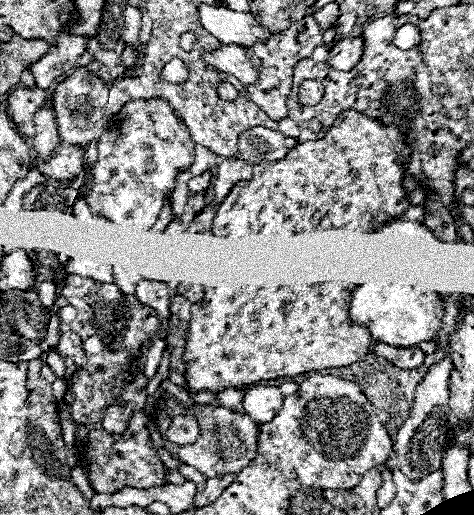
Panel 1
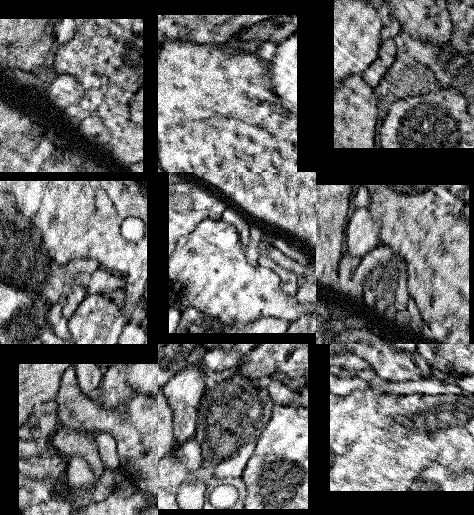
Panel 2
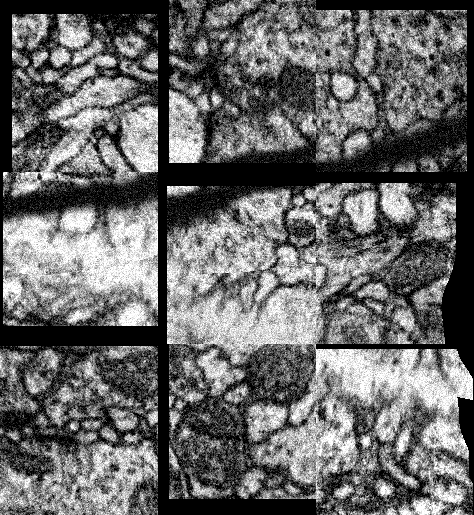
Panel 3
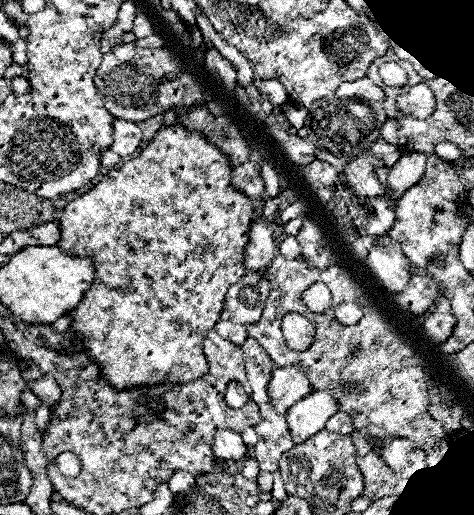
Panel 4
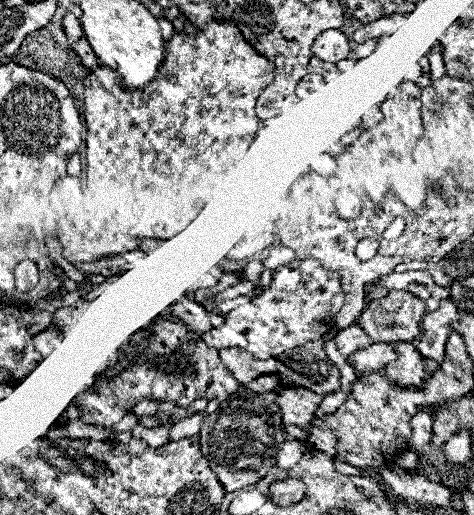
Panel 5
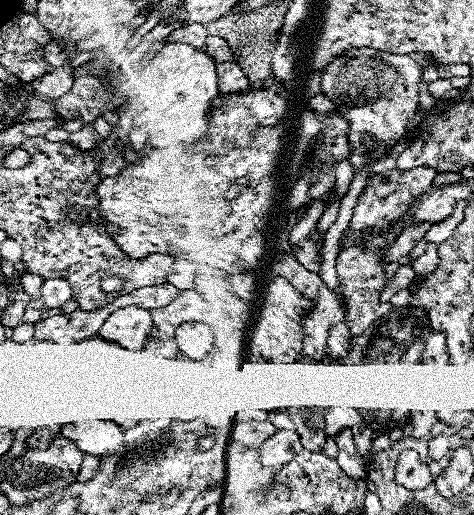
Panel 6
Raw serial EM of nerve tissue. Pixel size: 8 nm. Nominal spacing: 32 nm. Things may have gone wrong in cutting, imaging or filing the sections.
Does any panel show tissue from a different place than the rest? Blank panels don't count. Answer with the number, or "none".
none

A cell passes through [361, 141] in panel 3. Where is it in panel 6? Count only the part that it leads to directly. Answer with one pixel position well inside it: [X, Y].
[55, 292]

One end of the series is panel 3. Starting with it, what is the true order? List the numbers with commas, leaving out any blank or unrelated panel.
3, 1, 5, 2, 4, 6

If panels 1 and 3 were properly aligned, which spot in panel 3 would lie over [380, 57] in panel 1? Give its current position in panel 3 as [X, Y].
[337, 119]

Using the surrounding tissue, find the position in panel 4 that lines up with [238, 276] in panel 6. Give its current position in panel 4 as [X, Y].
[249, 262]

